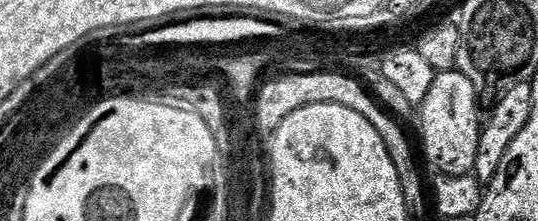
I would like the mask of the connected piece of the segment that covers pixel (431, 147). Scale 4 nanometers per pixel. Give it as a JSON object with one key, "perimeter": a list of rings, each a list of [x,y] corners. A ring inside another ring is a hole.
{"perimeter":[[[459,70],[439,71],[434,74],[433,85],[424,102],[419,105],[421,111],[421,143],[425,146],[425,159],[442,175],[473,175],[476,154],[479,153],[479,137],[483,126],[483,111],[477,104],[479,92],[477,86]]]}

